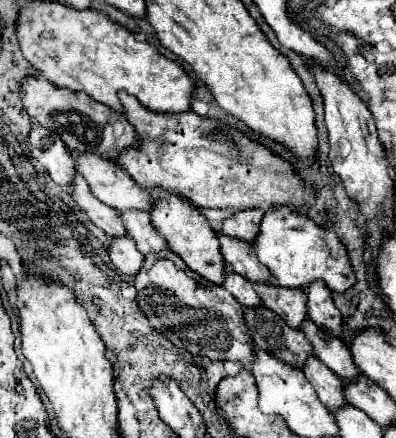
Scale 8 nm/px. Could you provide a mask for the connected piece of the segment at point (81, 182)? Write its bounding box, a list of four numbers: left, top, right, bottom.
[70,174,124,236]

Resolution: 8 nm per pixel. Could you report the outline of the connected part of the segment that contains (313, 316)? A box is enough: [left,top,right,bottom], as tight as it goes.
[306,280,342,336]

